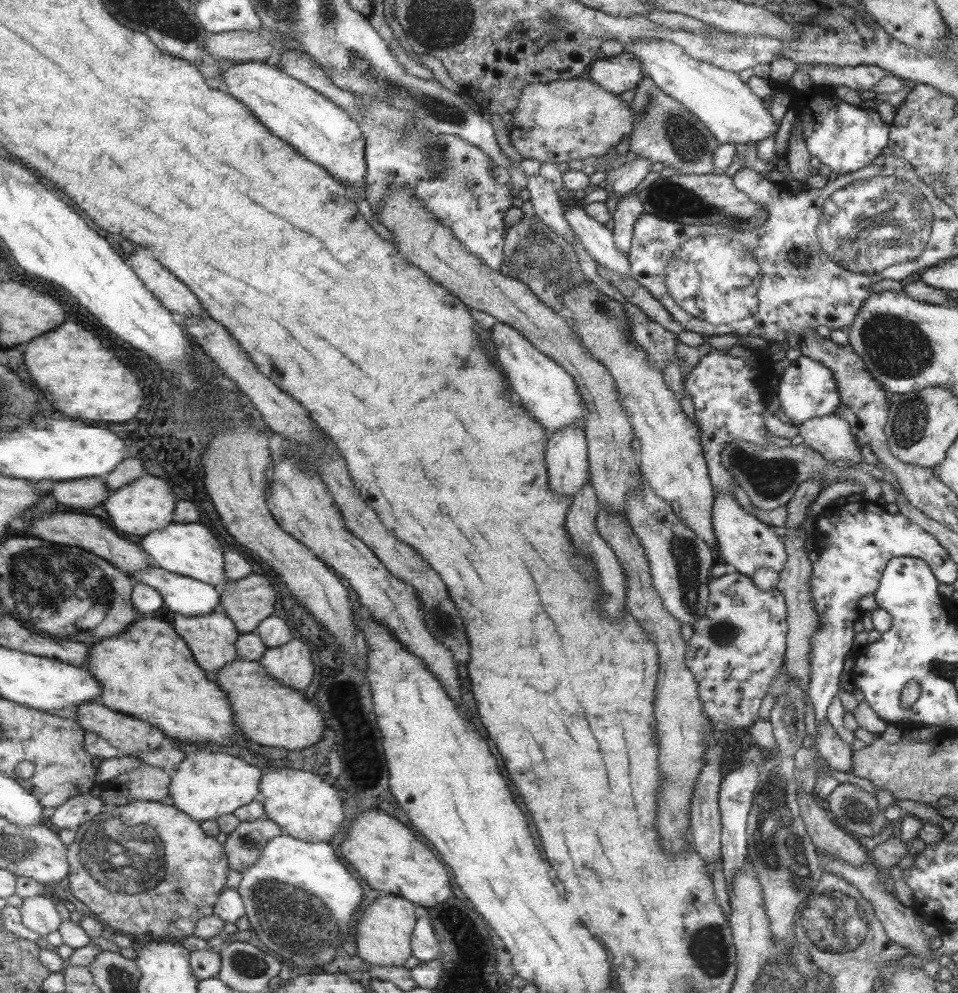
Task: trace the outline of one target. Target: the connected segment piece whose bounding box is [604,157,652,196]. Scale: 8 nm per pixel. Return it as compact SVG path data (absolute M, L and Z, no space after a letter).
M638 159L627 161L609 169L605 175L605 182L611 186L615 195L630 193L650 171L652 162L647 159Z

